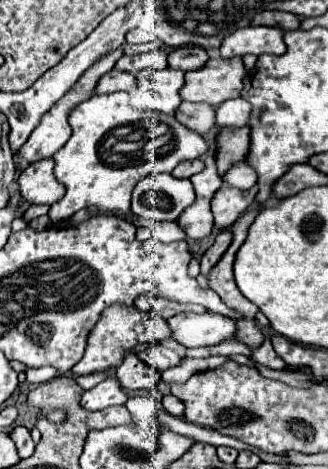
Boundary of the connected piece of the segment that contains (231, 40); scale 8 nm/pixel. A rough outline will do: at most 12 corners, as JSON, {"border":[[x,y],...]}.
{"border":[[242,28],[224,38],[222,58],[284,54],[284,30]]}

